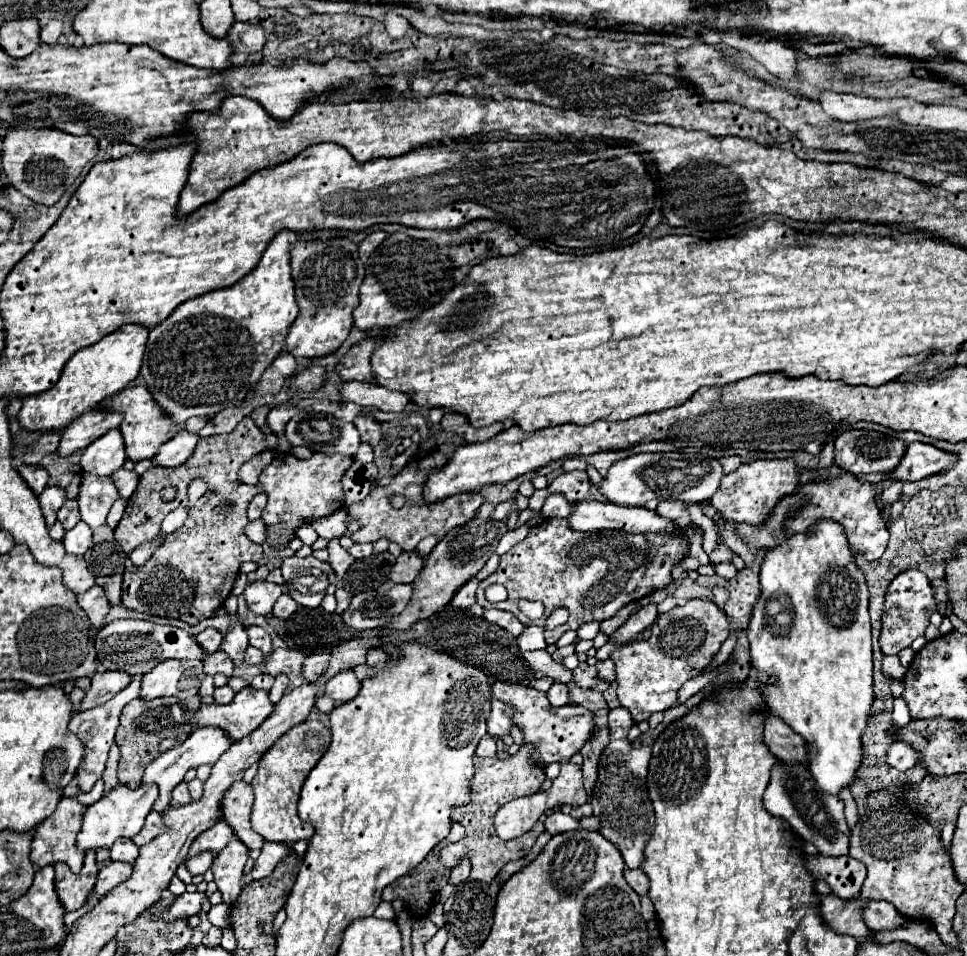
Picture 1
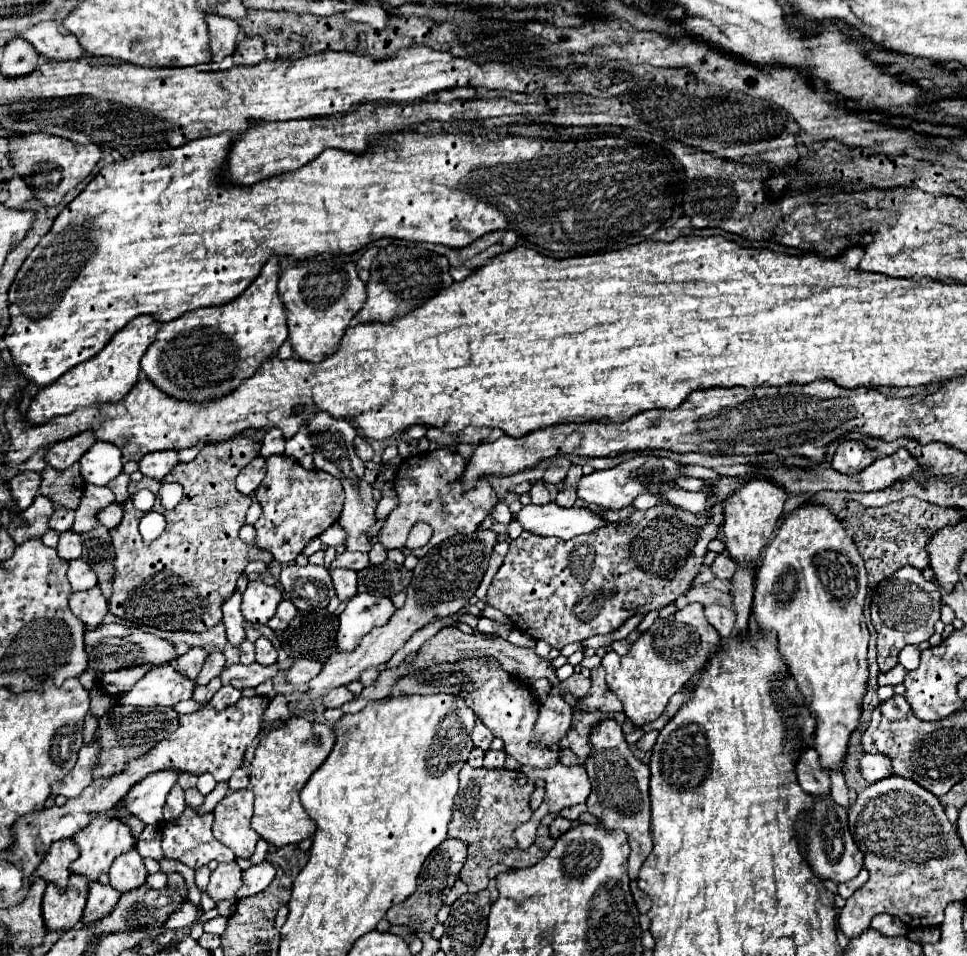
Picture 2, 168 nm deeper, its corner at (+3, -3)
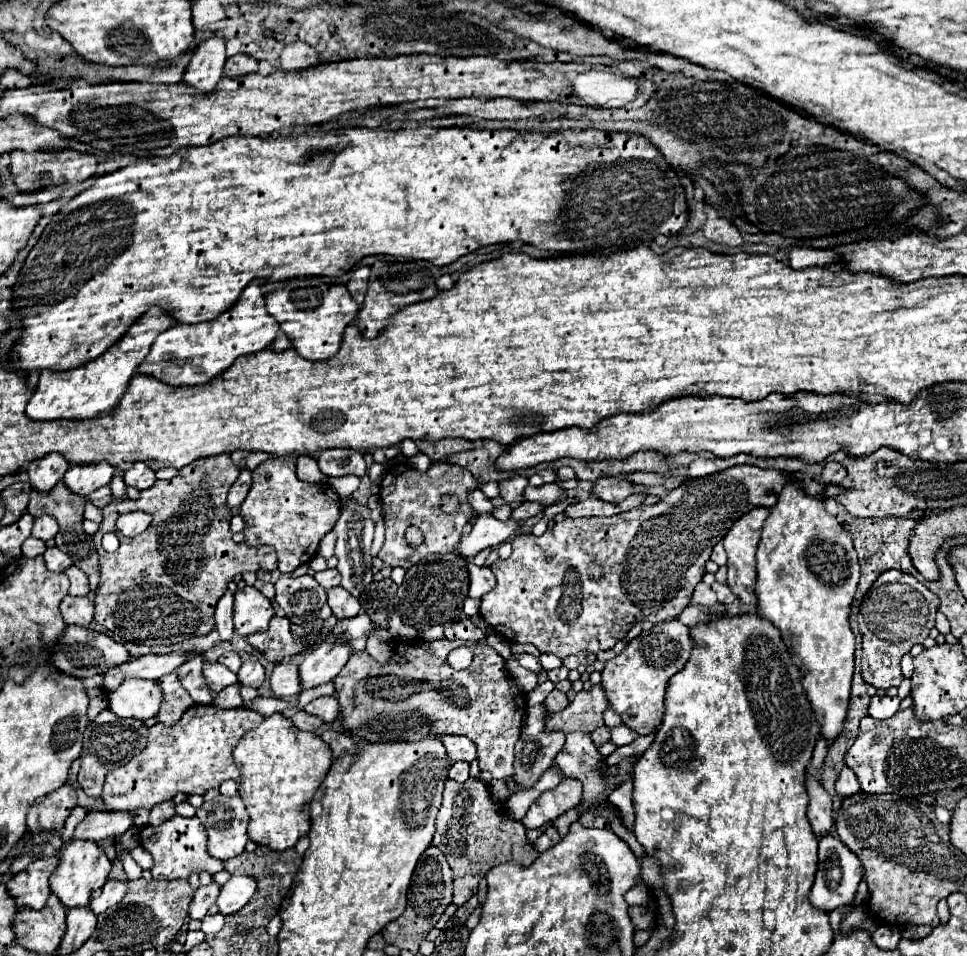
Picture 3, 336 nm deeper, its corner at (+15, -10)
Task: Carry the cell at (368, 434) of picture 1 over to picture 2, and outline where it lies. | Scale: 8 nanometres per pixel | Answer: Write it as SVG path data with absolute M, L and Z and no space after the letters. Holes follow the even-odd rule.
M356 437L356 439L354 439L354 449L356 449L356 455L358 455L362 461L370 461L372 455L374 455L370 443L368 443L364 437Z

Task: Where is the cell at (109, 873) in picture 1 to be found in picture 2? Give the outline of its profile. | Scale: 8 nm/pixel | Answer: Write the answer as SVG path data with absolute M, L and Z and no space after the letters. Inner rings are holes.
M92 883L90 891L88 891L88 903L84 909L84 917L82 923L94 923L102 917L106 917L108 913L112 913L112 909L116 907L120 893L116 889L112 889L110 885L100 885L100 883Z

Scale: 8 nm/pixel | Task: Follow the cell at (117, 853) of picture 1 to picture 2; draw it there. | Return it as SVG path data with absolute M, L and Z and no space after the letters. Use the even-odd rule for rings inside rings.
M130 849L128 853L120 855L112 867L110 867L110 885L114 889L118 889L120 893L126 893L126 891L132 891L132 889L138 889L140 885L146 883L146 869L144 869L144 863L142 863L142 857L136 849Z

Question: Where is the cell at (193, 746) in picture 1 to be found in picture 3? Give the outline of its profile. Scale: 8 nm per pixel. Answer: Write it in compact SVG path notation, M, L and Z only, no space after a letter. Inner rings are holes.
M92 812L76 826L72 840L74 838L84 838L92 842L100 842L106 838L114 840L116 836L124 834L130 826L134 826L132 812Z

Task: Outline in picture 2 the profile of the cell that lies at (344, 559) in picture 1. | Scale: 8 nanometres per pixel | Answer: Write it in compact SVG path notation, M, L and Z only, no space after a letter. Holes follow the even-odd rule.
M332 569L330 571L334 587L336 587L336 595L340 601L350 601L352 595L358 593L358 575L356 571L350 569Z

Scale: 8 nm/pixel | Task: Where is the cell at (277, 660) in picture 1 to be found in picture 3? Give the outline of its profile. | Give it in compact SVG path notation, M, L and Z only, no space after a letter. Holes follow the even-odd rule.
M204 664L204 678L206 678L206 684L212 692L220 692L224 690L226 686L232 686L232 684L240 684L238 682L238 676L234 672L230 672L228 668L224 668L222 664Z

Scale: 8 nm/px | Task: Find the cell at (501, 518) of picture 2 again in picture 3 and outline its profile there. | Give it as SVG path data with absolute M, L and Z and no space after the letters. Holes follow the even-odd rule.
M474 490L474 492L470 494L470 506L472 506L478 514L486 514L486 512L494 510L492 502L490 502L490 500L480 492L480 490Z

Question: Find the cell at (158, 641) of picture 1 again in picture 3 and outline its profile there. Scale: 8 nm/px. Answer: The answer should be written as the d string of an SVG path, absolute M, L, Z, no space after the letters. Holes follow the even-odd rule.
M68 626L64 636L60 638L58 648L54 648L52 654L52 664L62 670L64 674L76 676L76 678L92 678L96 674L104 674L106 670L120 666L124 662L130 662L132 656L126 650L124 644L114 642L110 636L90 630L90 628L78 628L78 626Z

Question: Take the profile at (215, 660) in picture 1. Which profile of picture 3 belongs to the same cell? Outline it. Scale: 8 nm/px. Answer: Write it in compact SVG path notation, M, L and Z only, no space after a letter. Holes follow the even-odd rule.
M194 656L192 660L188 660L180 668L176 668L176 672L180 676L184 690L192 696L192 700L196 704L210 704L212 696L210 696L210 690L206 686L204 674L202 674L202 664L204 664L204 658Z

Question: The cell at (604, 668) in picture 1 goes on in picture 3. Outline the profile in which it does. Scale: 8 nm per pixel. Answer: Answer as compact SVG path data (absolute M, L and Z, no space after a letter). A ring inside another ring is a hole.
M596 684L590 686L590 690L582 690L576 694L576 698L564 708L564 712L550 714L546 728L548 730L560 730L564 734L574 730L592 732L598 726L604 726L604 710L608 706L608 700L604 696L604 690Z

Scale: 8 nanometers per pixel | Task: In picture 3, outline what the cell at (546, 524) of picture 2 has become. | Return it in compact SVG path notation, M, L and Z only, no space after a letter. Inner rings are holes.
M480 514L472 526L472 532L460 540L456 552L460 552L464 558L470 560L480 550L502 544L510 540L514 534L520 534L522 530L524 526L514 518L496 520L493 514Z

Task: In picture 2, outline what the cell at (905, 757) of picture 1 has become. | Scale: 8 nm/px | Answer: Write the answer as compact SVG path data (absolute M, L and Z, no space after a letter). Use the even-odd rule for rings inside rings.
M864 755L860 759L860 773L868 783L876 783L884 777L890 777L890 759L884 755Z

